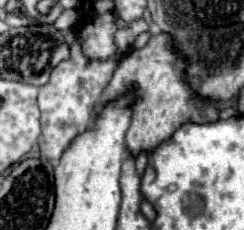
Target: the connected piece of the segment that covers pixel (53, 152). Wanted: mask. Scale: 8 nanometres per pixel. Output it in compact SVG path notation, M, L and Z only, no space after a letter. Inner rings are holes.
M138 18L130 24L126 24L126 28L118 28L114 34L114 42L116 42L116 54L108 56L106 60L98 60L98 58L88 58L82 50L82 42L78 38L74 38L72 42L68 42L70 48L70 56L68 60L62 60L50 74L48 84L38 88L38 108L42 112L42 134L40 134L40 154L46 156L48 160L60 160L60 156L64 154L64 150L72 144L72 140L82 134L84 130L88 130L90 126L90 116L94 112L94 106L98 104L98 98L102 94L102 90L106 88L106 84L112 80L112 74L120 62L120 58L134 48L136 38L142 32L148 32L150 26L146 20Z

